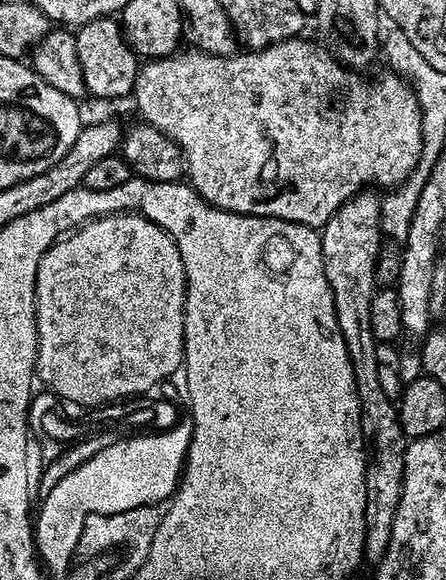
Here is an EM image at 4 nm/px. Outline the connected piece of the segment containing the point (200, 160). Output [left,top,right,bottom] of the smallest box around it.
[134,38,423,229]

